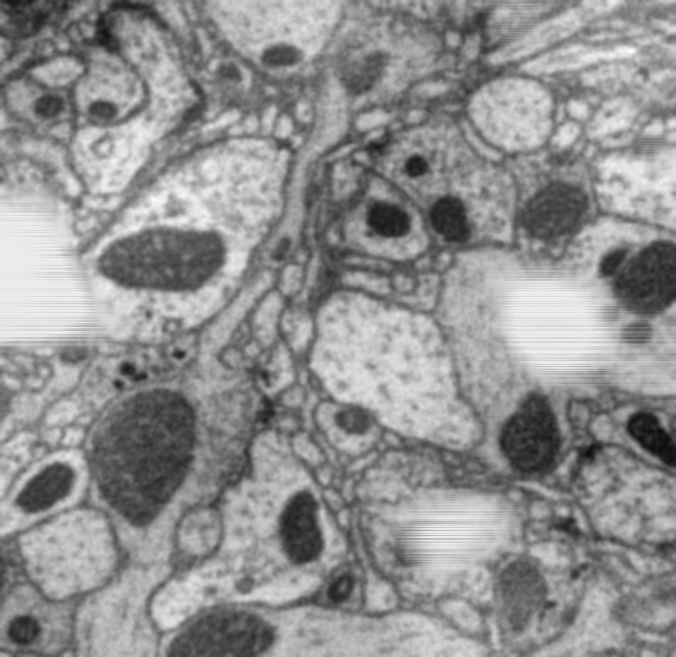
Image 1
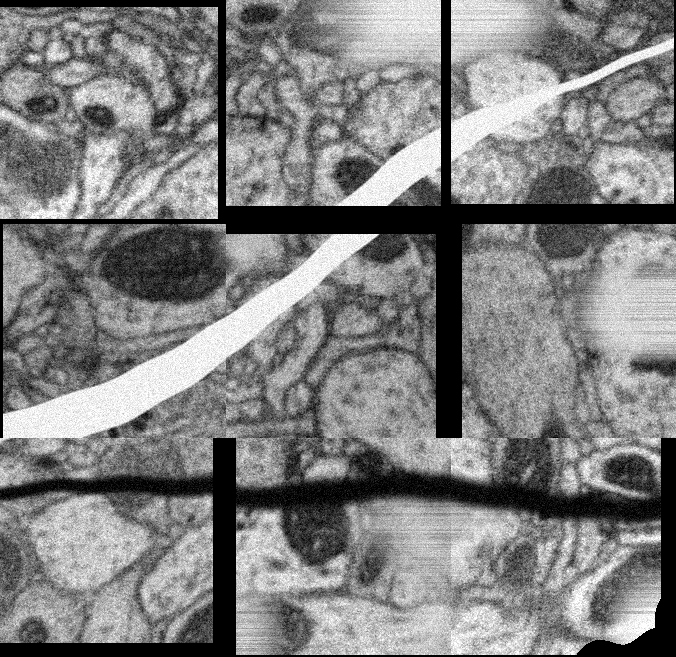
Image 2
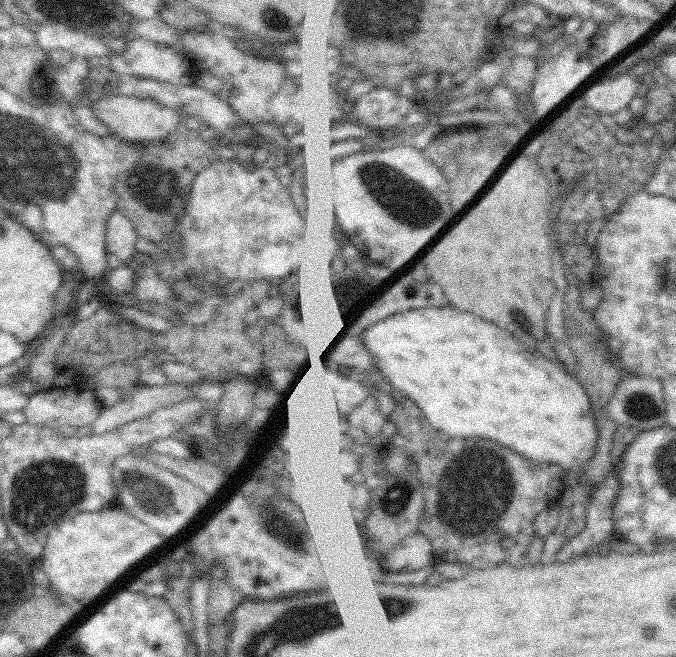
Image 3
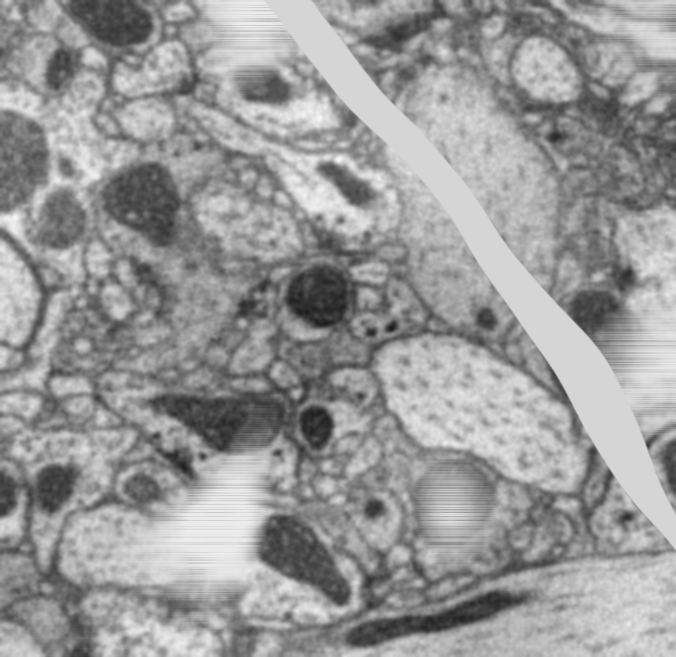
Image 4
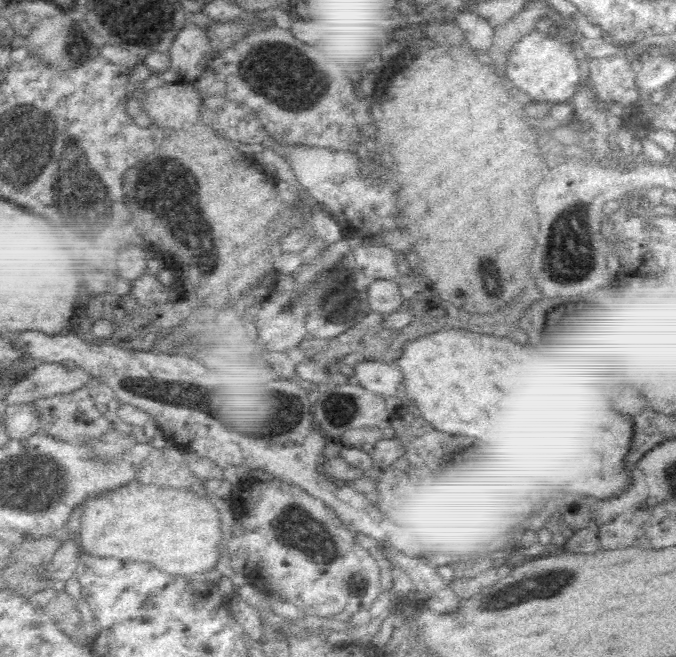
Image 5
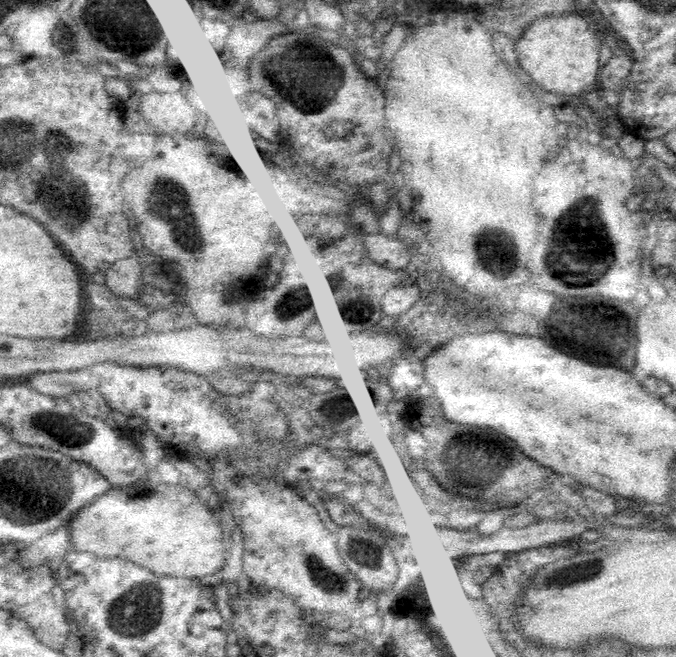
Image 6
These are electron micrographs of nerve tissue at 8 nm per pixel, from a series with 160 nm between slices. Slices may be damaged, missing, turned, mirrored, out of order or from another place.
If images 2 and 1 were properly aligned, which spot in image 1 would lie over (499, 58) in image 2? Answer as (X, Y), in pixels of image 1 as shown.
(507, 75)

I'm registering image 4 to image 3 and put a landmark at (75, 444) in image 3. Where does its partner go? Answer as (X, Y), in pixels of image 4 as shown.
(78, 446)

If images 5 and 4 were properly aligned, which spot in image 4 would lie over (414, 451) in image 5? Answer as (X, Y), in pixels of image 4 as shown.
(404, 458)

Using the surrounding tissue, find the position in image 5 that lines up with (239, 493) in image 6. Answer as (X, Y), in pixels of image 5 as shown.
(254, 486)

